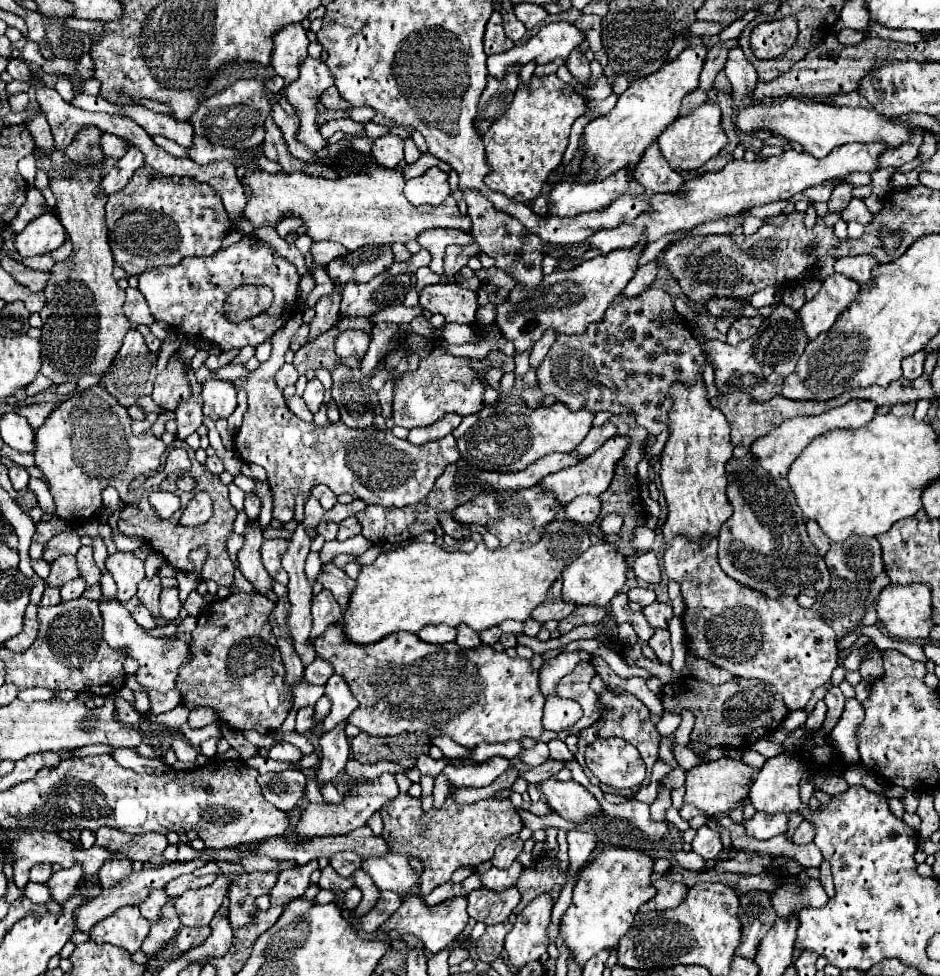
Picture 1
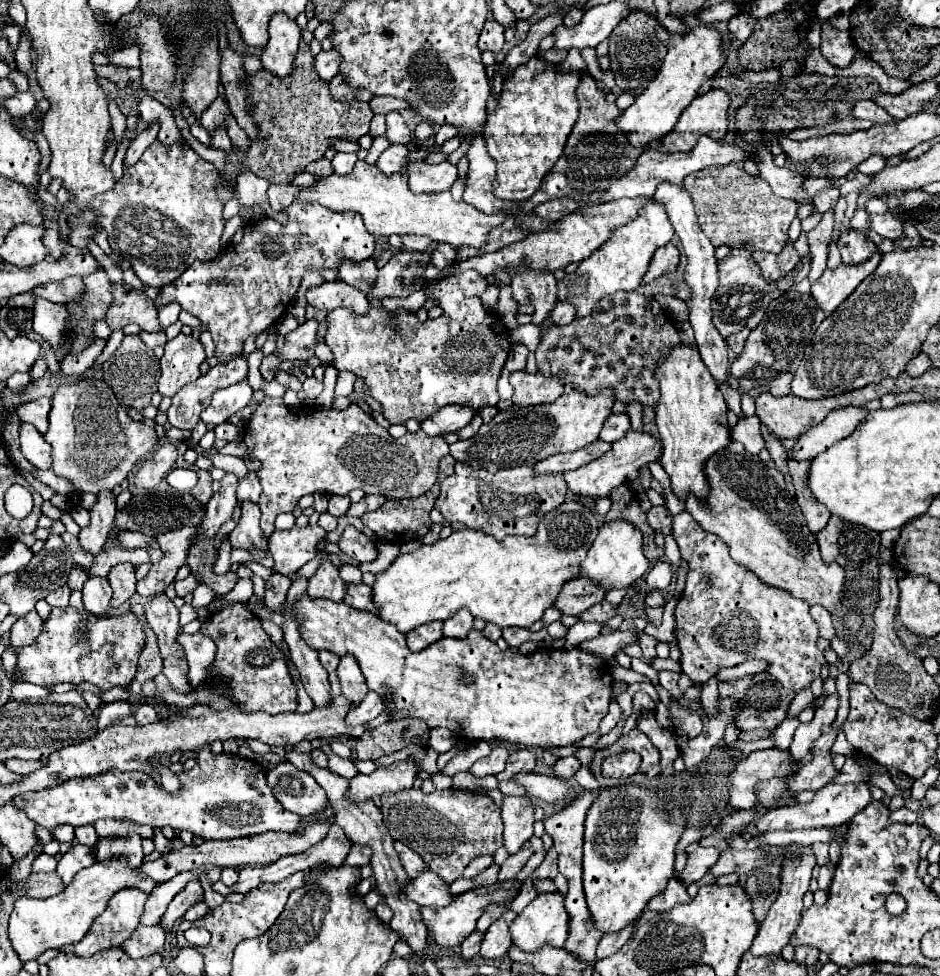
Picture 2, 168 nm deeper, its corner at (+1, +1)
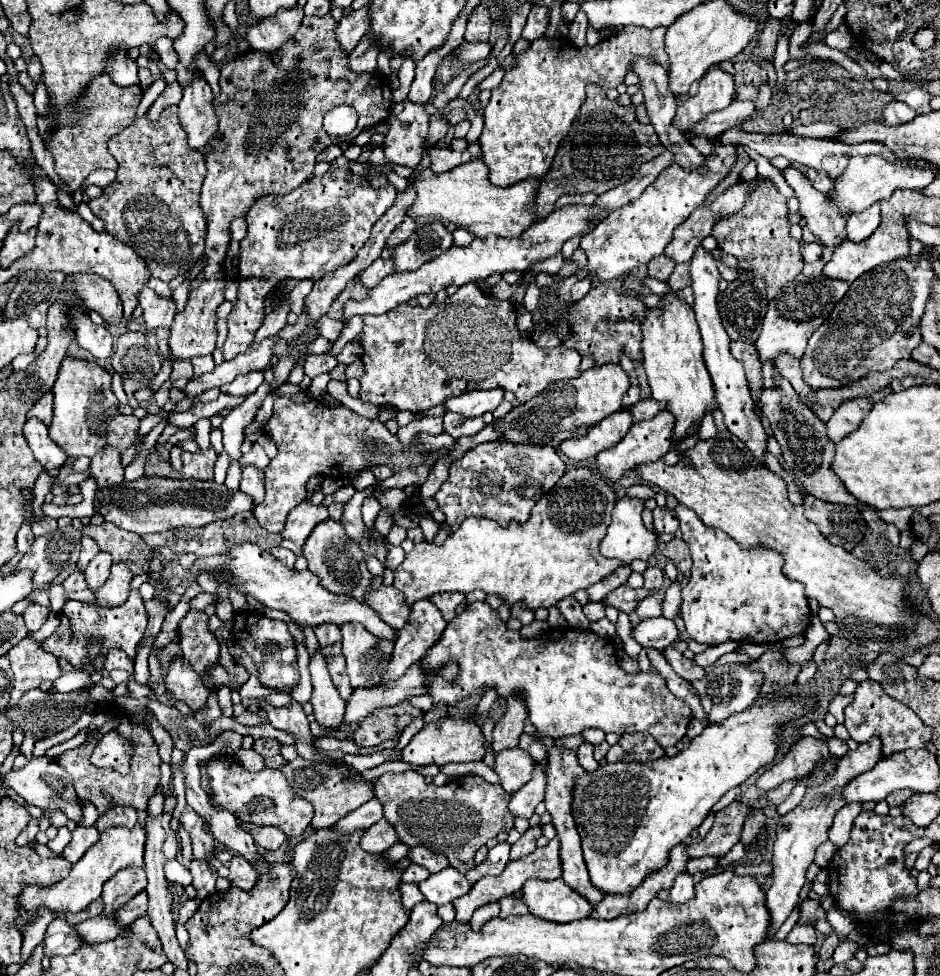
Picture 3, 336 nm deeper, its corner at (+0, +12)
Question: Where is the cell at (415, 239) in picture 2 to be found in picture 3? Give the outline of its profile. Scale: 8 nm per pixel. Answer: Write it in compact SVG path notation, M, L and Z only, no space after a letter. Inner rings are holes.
M406 218L406 220L388 236L386 246L388 246L388 248L396 248L398 242L404 242L412 232L414 232L414 218Z

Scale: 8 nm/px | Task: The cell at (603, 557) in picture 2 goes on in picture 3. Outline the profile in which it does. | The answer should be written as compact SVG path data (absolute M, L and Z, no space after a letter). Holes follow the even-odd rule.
M620 498L612 510L612 522L608 534L600 544L602 556L616 558L626 564L632 560L650 560L658 550L658 536L646 530L642 522L644 500L640 498Z

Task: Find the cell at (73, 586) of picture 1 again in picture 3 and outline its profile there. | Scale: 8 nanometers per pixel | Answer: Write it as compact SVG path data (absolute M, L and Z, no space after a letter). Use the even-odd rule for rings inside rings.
M82 536L82 550L80 550L80 560L78 560L80 568L84 570L86 564L88 564L88 562L98 554L98 552L100 552L98 544L96 544L90 536Z

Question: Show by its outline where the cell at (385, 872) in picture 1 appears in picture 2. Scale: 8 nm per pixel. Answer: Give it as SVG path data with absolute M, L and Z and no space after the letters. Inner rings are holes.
M423 871L421 875L409 879L407 883L403 883L405 897L409 901L415 901L417 905L449 905L453 895L449 895L447 883L443 879L439 879L435 873L431 871Z

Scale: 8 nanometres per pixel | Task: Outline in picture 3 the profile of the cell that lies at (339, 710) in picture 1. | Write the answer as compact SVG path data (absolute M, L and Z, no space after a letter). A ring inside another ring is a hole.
M344 624L340 630L342 654L346 656L346 672L352 688L376 686L394 650L394 640L378 640L362 624Z

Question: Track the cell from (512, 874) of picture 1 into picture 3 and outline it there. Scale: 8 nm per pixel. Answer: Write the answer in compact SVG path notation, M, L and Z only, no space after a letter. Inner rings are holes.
M542 826L528 828L528 830L522 834L522 838L512 844L510 860L518 860L518 858L534 852L534 850L536 850L536 840L538 840L538 836L542 836Z

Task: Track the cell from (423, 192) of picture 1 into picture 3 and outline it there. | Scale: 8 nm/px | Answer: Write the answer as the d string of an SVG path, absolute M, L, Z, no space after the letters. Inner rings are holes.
M436 146L436 148L430 150L430 160L432 160L432 170L436 174L442 174L442 172L448 172L450 168L456 168L460 164L470 162L472 156L470 156L468 150L466 152L454 152L450 148Z

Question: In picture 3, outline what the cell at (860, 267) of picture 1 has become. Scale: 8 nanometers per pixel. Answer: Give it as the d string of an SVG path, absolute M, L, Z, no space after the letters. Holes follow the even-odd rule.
M880 202L872 204L870 208L866 208L860 214L852 214L848 216L846 222L846 230L848 230L848 240L852 242L862 242L868 236L874 234L874 230L880 224Z

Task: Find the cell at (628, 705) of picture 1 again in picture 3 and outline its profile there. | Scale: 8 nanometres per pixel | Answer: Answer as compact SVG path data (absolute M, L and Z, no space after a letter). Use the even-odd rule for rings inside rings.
M622 734L622 738L618 740L618 744L610 746L606 760L608 762L650 762L650 760L658 760L660 756L664 756L664 750L654 742L654 738L650 734Z

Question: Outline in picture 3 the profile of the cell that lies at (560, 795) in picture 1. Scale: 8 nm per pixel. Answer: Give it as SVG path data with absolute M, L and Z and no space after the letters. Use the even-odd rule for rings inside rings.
M520 748L502 750L494 754L494 772L498 774L500 786L506 792L516 792L516 788L522 788L530 780L532 768L532 756Z

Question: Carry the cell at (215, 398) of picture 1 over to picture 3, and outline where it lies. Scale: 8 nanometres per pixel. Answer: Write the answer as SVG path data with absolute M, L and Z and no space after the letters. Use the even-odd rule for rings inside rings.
M248 372L238 376L234 382L224 384L220 390L234 396L250 396L256 392L256 388L264 382L264 372Z

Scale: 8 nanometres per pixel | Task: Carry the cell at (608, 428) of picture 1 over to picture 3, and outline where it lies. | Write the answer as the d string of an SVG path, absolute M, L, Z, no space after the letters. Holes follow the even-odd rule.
M640 400L630 408L630 414L634 416L634 420L650 420L654 418L660 410L664 410L666 404L658 404L658 400Z

